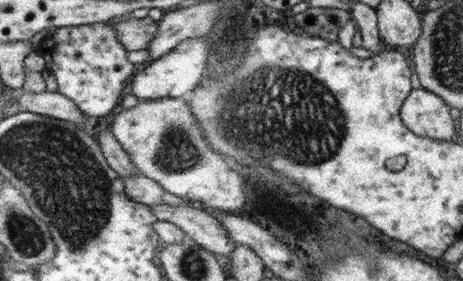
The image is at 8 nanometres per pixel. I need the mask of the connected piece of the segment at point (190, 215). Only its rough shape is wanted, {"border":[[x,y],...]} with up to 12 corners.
{"border":[[152,205],[197,245],[232,264],[238,245],[224,225],[194,205]]}

